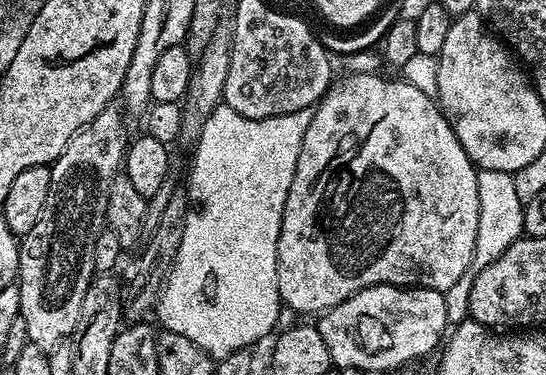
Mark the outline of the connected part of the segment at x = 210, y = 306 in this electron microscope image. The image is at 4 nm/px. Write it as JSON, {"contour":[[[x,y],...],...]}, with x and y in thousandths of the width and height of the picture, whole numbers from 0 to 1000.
{"contour":[[[403,275],[383,307],[363,376],[353,387],[357,421],[350,429],[350,496],[341,496],[339,512],[344,539],[355,552],[342,560],[339,627],[332,627],[332,659],[324,659],[324,680],[313,701],[313,715],[302,731],[302,747],[297,752],[295,779],[288,795],[293,856],[289,864],[293,869],[299,864],[297,875],[304,885],[339,893],[339,904],[361,915],[361,925],[368,925],[368,936],[375,936],[385,952],[396,957],[418,952],[427,947],[427,936],[465,923],[465,909],[474,909],[480,899],[489,896],[495,901],[505,885],[504,864],[511,856],[511,824],[515,827],[511,757],[507,755],[507,637],[515,616],[522,531],[529,520],[529,499],[537,499],[537,467],[544,456],[544,424],[551,413],[551,381],[559,371],[559,349],[566,349],[566,328],[575,304],[575,288],[566,288],[493,317],[449,317],[449,307],[434,307],[434,296],[427,296],[427,285]]]}

